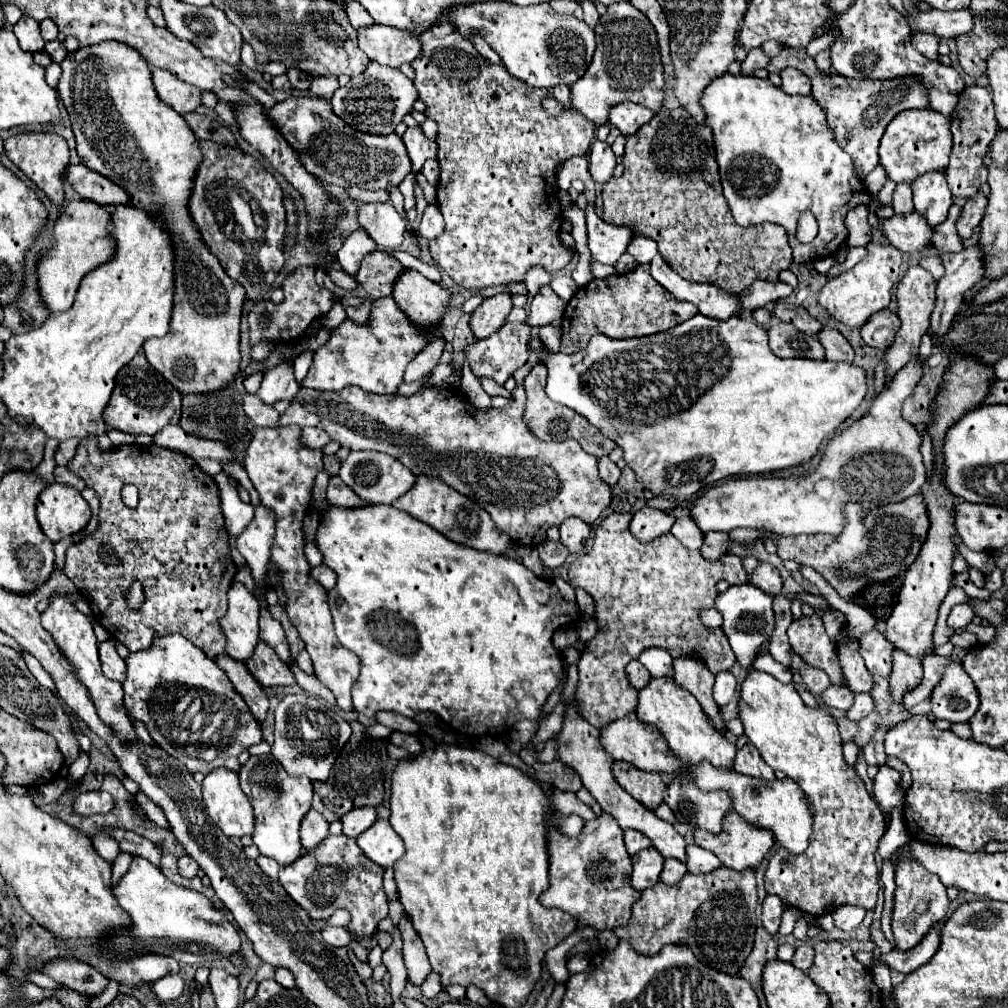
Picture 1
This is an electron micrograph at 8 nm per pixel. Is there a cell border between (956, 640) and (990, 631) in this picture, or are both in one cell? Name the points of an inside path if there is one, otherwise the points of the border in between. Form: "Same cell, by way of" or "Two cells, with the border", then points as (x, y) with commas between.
Two cells, with the border (955, 633), (962, 634), (964, 631), (974, 633), (977, 636), (979, 643)

